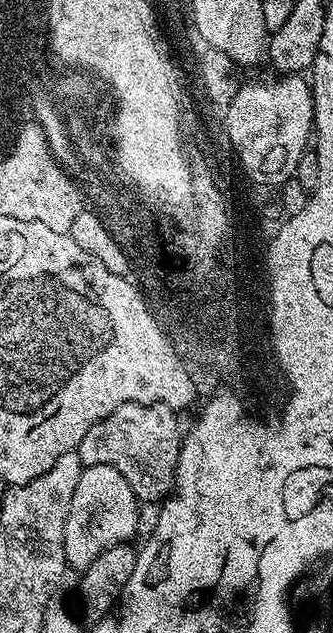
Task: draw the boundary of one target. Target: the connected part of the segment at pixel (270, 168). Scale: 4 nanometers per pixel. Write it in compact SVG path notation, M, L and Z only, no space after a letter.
M297 74L271 77L275 78L268 82L248 81L240 86L237 96L227 106L225 136L243 165L243 174L259 188L279 188L294 178L297 160L308 153L315 124L310 81Z

